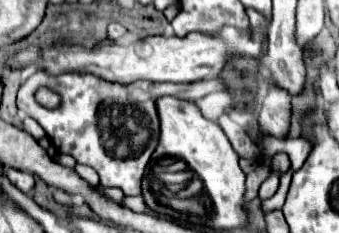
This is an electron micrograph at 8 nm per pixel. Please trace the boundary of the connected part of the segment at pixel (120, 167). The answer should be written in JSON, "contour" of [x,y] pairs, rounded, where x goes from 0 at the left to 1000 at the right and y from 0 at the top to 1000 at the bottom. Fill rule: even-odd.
{"contour":[[[130,309],[94,318],[53,386],[53,464],[94,498],[136,567],[171,652],[218,670],[224,695],[271,712],[295,747],[301,798],[348,798],[372,841],[407,841],[419,824],[413,781],[442,670],[466,618],[472,532],[460,489],[460,421],[519,412],[537,429],[584,429],[619,395],[655,386],[649,343],[596,343],[566,361],[448,361],[395,352],[378,369],[342,369],[283,326],[183,318],[142,326]],[[147,378],[177,412],[177,455],[159,472],[106,438],[106,386]]]}

